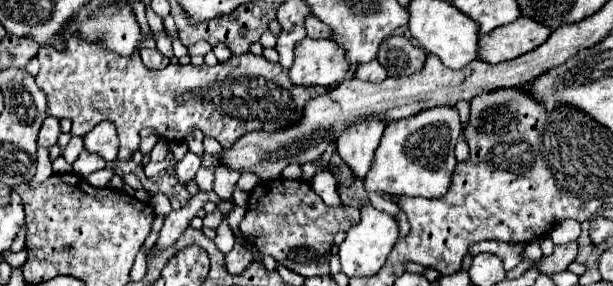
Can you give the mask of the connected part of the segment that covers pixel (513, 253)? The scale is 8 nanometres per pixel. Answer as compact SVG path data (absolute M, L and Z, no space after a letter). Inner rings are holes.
M486 240L486 244L476 244L474 248L470 248L470 254L480 254L480 252L494 252L504 260L504 268L512 270L514 266L518 266L522 262L522 244L502 244L502 242L490 242Z

